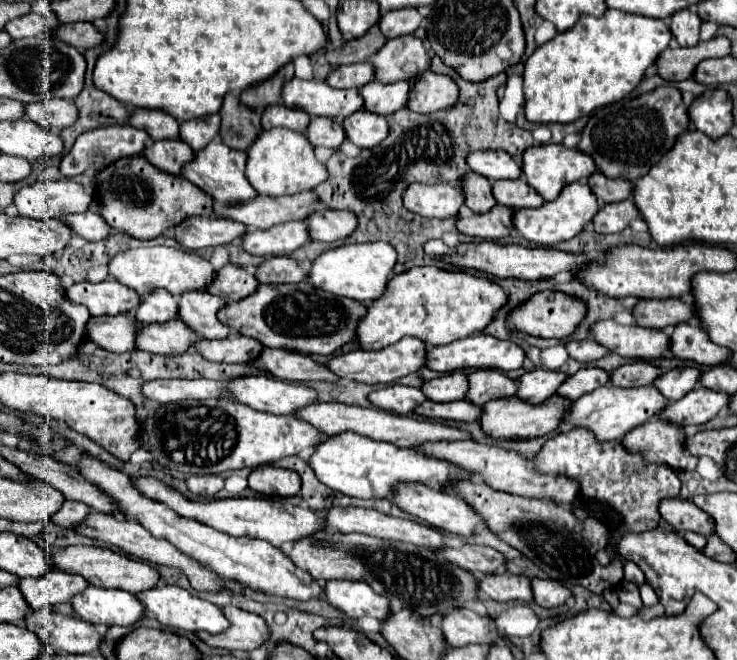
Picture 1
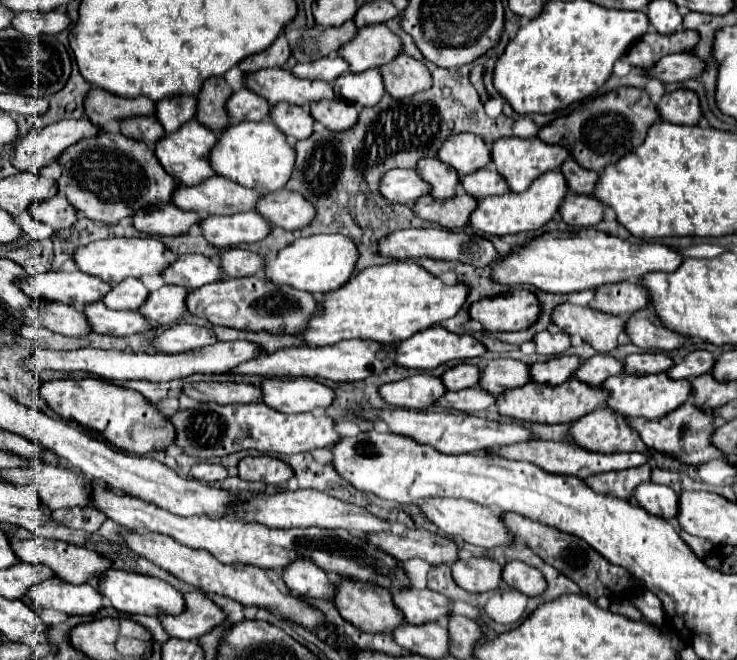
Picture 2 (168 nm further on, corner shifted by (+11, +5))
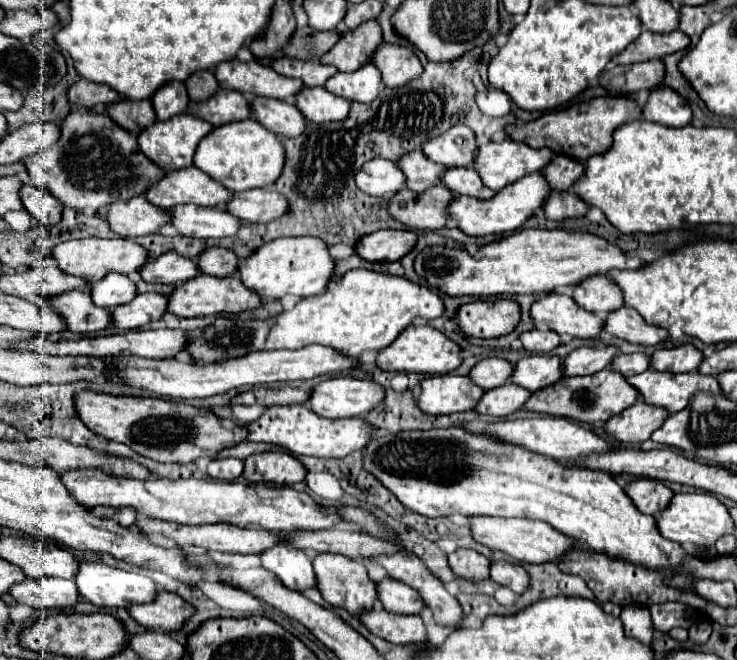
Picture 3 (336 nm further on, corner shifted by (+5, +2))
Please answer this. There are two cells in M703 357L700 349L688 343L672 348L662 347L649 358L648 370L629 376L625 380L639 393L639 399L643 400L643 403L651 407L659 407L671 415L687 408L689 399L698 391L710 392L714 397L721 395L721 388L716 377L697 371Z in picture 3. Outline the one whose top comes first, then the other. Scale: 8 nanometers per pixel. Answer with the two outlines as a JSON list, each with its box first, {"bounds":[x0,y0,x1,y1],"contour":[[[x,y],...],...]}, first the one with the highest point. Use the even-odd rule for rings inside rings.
[{"bounds":[649,343,703,372],"contour":[[[687,343],[672,348],[657,349],[649,358],[649,363],[650,368],[658,372],[695,372],[703,357],[700,349]]]},{"bounds":[625,368,721,415],"contour":[[[652,368],[625,379],[639,393],[639,399],[651,407],[659,407],[669,415],[687,408],[689,399],[698,391],[721,395],[716,377],[695,372],[658,372]]]}]

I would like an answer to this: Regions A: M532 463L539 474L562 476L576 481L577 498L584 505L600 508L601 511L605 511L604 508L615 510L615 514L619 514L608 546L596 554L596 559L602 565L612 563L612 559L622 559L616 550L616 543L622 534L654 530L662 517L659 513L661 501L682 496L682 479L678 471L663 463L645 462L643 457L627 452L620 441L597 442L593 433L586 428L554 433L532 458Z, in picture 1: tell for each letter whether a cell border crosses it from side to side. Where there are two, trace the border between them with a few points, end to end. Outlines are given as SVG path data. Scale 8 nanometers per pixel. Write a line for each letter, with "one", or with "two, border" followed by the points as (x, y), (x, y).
A: one

